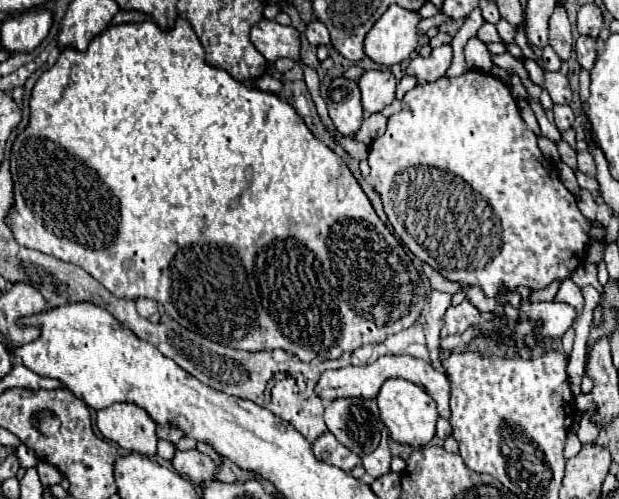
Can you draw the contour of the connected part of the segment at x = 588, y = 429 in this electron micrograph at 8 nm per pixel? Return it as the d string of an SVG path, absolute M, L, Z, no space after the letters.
M582 415L582 421L580 421L580 429L578 429L578 439L582 445L592 445L598 437L598 425L594 425L590 421L590 415Z

